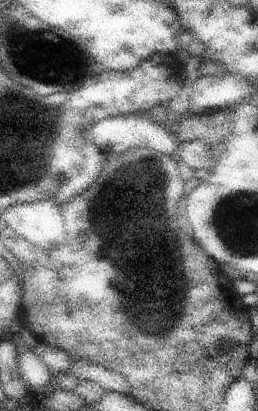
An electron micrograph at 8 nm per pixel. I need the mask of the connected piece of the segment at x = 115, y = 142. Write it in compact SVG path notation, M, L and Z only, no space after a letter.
M107 115L105 119L97 119L91 127L89 127L91 135L93 135L93 145L99 147L99 151L107 153L125 153L131 151L135 147L139 149L153 149L161 155L177 155L179 149L179 141L171 129L171 125L161 125L149 119L149 115Z

